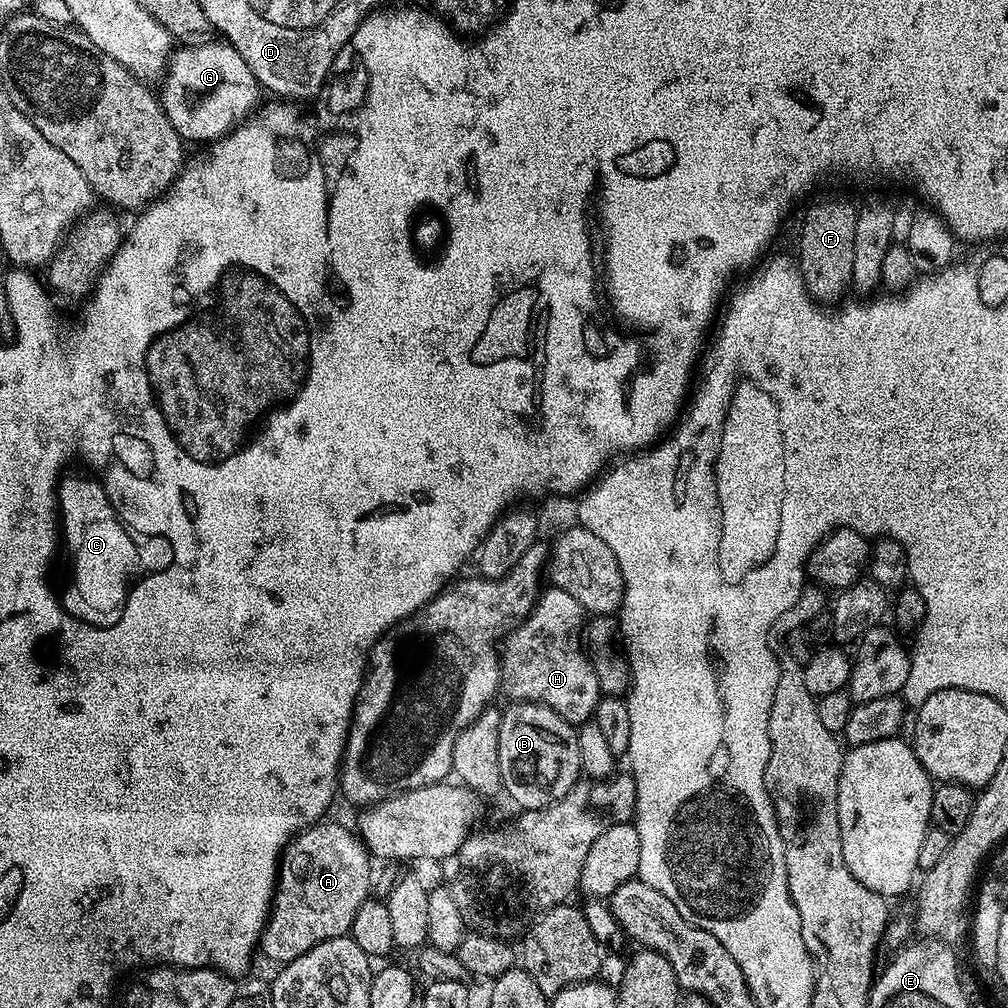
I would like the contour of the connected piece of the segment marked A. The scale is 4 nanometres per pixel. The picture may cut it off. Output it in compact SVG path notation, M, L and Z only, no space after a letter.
M317 822L296 833L281 855L280 871L276 873L276 893L272 895L272 911L268 913L258 945L259 951L264 951L265 958L273 960L276 966L286 965L294 958L306 954L306 950L318 946L318 942L349 935L354 914L358 914L358 906L369 899L373 861L368 849L351 827L348 829L340 824L324 823Z

